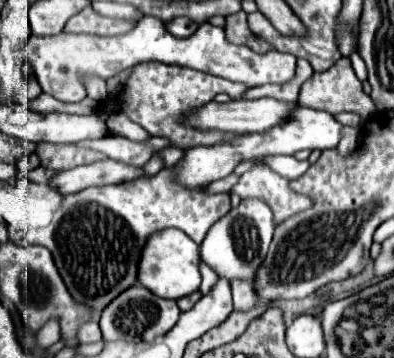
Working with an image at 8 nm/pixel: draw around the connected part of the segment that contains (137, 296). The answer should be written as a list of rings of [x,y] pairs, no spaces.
[[[134,284],[134,288],[128,288],[128,292],[122,292],[122,296],[118,296],[108,308],[102,310],[100,330],[102,330],[102,338],[106,342],[112,342],[112,340],[150,342],[156,336],[166,334],[178,322],[178,316],[180,316],[180,308],[176,306],[176,300],[158,298],[142,284]]]

